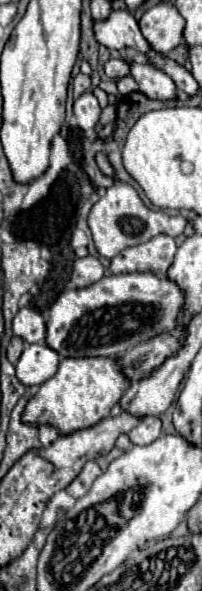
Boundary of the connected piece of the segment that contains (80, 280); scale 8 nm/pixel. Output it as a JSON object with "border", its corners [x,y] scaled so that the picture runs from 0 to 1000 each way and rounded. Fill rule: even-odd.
{"border":[[[426,433],[426,437],[386,437],[366,443],[347,477],[376,487],[426,487],[426,484],[455,484],[465,477],[485,477],[505,467],[515,467],[515,453],[505,453],[495,440],[465,433]]]}

